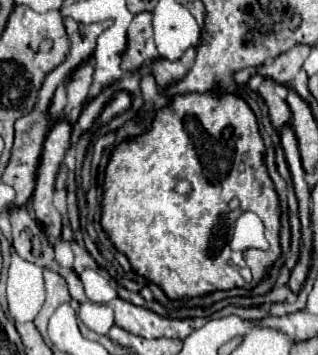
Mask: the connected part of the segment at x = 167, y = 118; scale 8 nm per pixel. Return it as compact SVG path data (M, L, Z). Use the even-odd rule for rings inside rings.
M212 90L212 92L208 92L208 94L176 94L176 98L172 98L166 108L156 110L154 120L152 120L150 128L148 128L144 134L122 142L122 144L112 152L110 162L108 162L108 166L106 166L104 198L102 198L102 228L104 228L104 232L110 236L110 240L114 242L116 250L122 252L122 254L126 254L126 258L128 258L130 264L132 264L132 268L134 268L140 276L144 276L144 278L152 280L154 284L158 284L158 286L166 292L166 296L172 298L172 300L184 298L184 296L194 298L194 296L210 294L210 292L214 292L214 290L230 290L230 288L236 288L236 286L248 288L246 280L238 274L238 270L228 264L228 260L230 260L230 250L228 250L228 244L226 244L226 242L228 242L228 230L230 230L232 218L236 218L238 214L248 212L248 210L260 216L260 220L264 222L264 228L266 228L266 238L268 238L268 242L270 242L270 248L268 248L268 250L252 250L252 254L250 254L252 278L262 280L262 276L266 274L266 270L268 270L268 268L274 264L274 260L280 256L280 240L278 240L278 238L280 238L280 202L278 202L278 194L276 194L276 190L274 190L274 184L272 184L272 180L270 180L270 176L268 176L268 172L266 172L266 164L264 164L264 142L262 142L262 136L260 136L260 132L258 132L256 116L254 116L254 112L250 110L250 106L248 106L240 96L234 96L234 94L222 94L222 92L218 92L218 90ZM226 126L232 126L232 128L234 128L234 134L232 134L230 142L224 142L224 140L222 140L222 130L224 130ZM182 178L188 180L190 186L192 186L192 190L190 190L188 196L182 196L182 194L178 194L178 192L174 190L174 188L176 188L176 182L180 182Z

